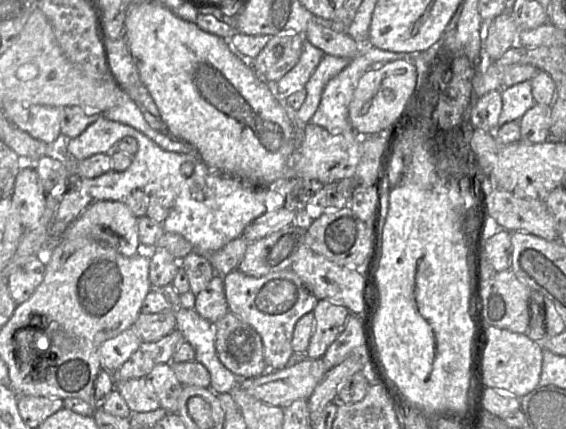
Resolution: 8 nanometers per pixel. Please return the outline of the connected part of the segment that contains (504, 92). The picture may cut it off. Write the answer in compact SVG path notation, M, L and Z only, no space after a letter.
M530 80L509 88L502 88L500 91L502 110L498 119L499 126L511 121L519 121L536 104L532 95Z

